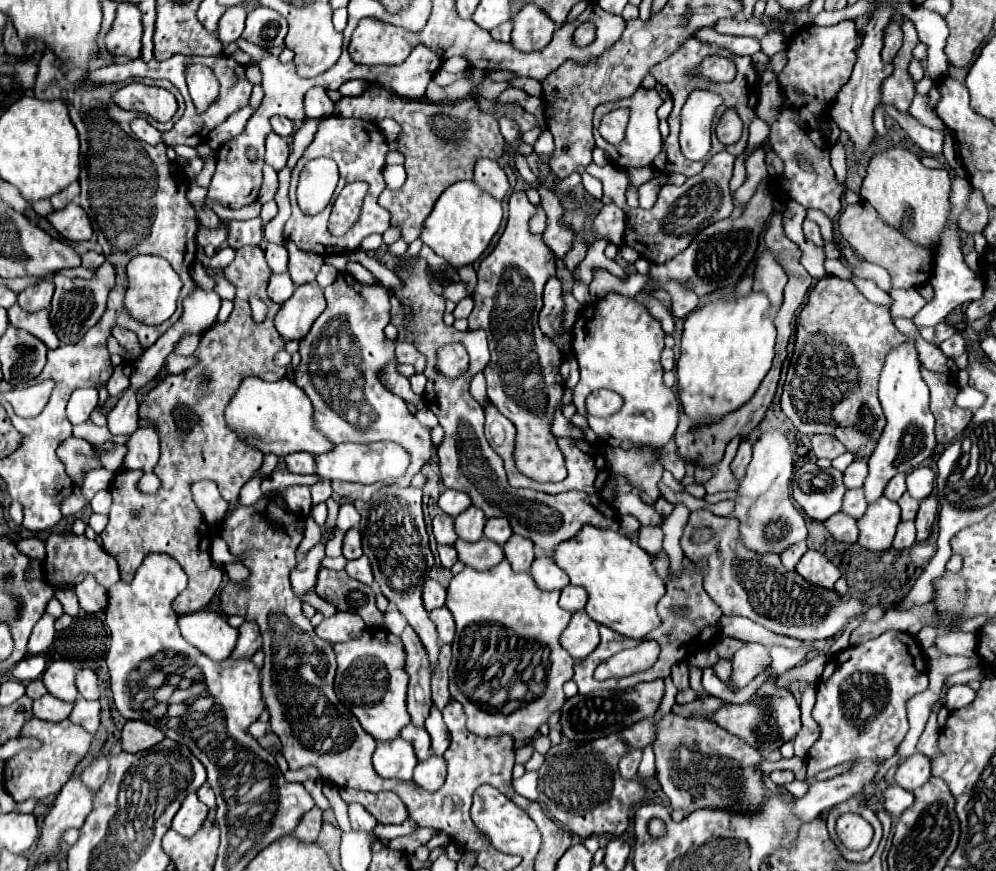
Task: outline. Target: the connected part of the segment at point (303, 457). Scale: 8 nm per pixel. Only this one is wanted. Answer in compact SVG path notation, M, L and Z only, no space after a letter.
M292 453L292 455L286 455L286 467L288 467L288 471L300 473L300 475L316 473L316 461L308 453Z

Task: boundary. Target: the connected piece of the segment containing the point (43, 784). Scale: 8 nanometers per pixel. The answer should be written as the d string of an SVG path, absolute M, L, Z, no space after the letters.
M32 719L24 725L22 735L36 737L42 741L40 751L20 751L4 765L4 789L18 801L26 801L28 797L44 799L48 795L54 795L60 791L64 781L72 775L76 765L84 759L84 755L90 749L92 735L84 731L84 727L74 725L70 719L64 719L62 723L48 723L42 719Z

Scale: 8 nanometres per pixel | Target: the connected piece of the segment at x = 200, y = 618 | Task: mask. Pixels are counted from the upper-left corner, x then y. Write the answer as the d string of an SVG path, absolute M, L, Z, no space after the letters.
M188 613L178 619L178 625L182 637L212 661L228 659L236 647L238 629L230 627L226 617L218 613Z

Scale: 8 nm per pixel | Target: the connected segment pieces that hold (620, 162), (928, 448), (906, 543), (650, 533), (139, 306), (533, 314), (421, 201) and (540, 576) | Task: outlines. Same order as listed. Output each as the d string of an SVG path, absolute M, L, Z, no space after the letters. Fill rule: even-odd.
M640 87L632 97L628 99L618 99L616 103L602 103L594 109L594 139L596 139L596 147L604 149L610 157L612 157L612 163L618 167L618 169L624 169L624 171L632 171L632 169L640 169L640 167L650 167L652 161L658 157L658 153L662 151L662 137L660 137L660 129L658 129L658 117L656 117L656 111L658 107L662 105L662 97L658 95L656 89L644 89ZM614 107L630 107L630 121L628 121L628 127L626 127L626 137L622 139L620 145L612 147L608 145L598 131L600 126L600 117L614 109Z
M908 337L904 343L900 343L886 355L884 369L878 381L878 397L880 397L880 403L886 415L886 427L868 461L870 473L864 481L864 493L866 493L868 503L876 501L882 495L886 483L894 475L910 473L924 459L928 459L936 447L936 435L934 435L936 423L934 423L934 415L928 409L930 393L920 375L920 367L922 363L918 357L914 337Z
M902 521L894 537L894 549L906 549L906 547L912 547L914 543L916 543L914 521Z
M642 525L642 549L650 555L660 555L664 551L662 547L664 533L656 525Z
M138 255L128 263L126 271L128 271L128 291L124 303L128 307L128 313L146 325L160 325L166 319L170 319L172 313L176 311L176 301L182 289L182 281L178 273L172 269L172 265L164 257Z
M512 193L510 195L510 217L508 225L494 247L494 251L482 259L478 267L478 285L472 293L474 299L474 311L468 317L470 329L484 329L488 333L488 343L492 351L492 361L484 369L486 377L486 389L488 389L488 399L498 407L500 413L504 413L516 427L516 465L518 469L536 479L536 481L562 481L564 479L564 455L556 443L556 437L550 431L550 425L554 421L554 413L562 403L564 397L564 385L562 377L558 373L564 355L558 351L558 347L546 337L540 327L538 327L538 313L542 309L542 289L556 273L556 263L554 263L554 253L544 245L540 235L532 235L528 231L528 221L534 215L536 207L528 201L526 193Z
M372 85L362 95L342 97L336 101L334 113L338 117L360 117L372 123L380 123L384 117L390 117L402 125L404 133L398 143L400 153L406 157L404 167L408 179L396 191L384 189L378 197L378 203L390 211L392 227L400 229L406 243L412 243L420 237L424 221L444 189L456 181L472 179L472 169L478 159L498 159L506 147L506 141L498 131L484 129L484 113L478 109L476 101L460 101L452 105L418 103L404 99L386 87Z
M540 555L534 559L532 563L532 569L530 569L534 581L538 587L546 589L546 591L554 591L554 589L564 589L570 579L568 575L554 563L552 557L548 555Z

